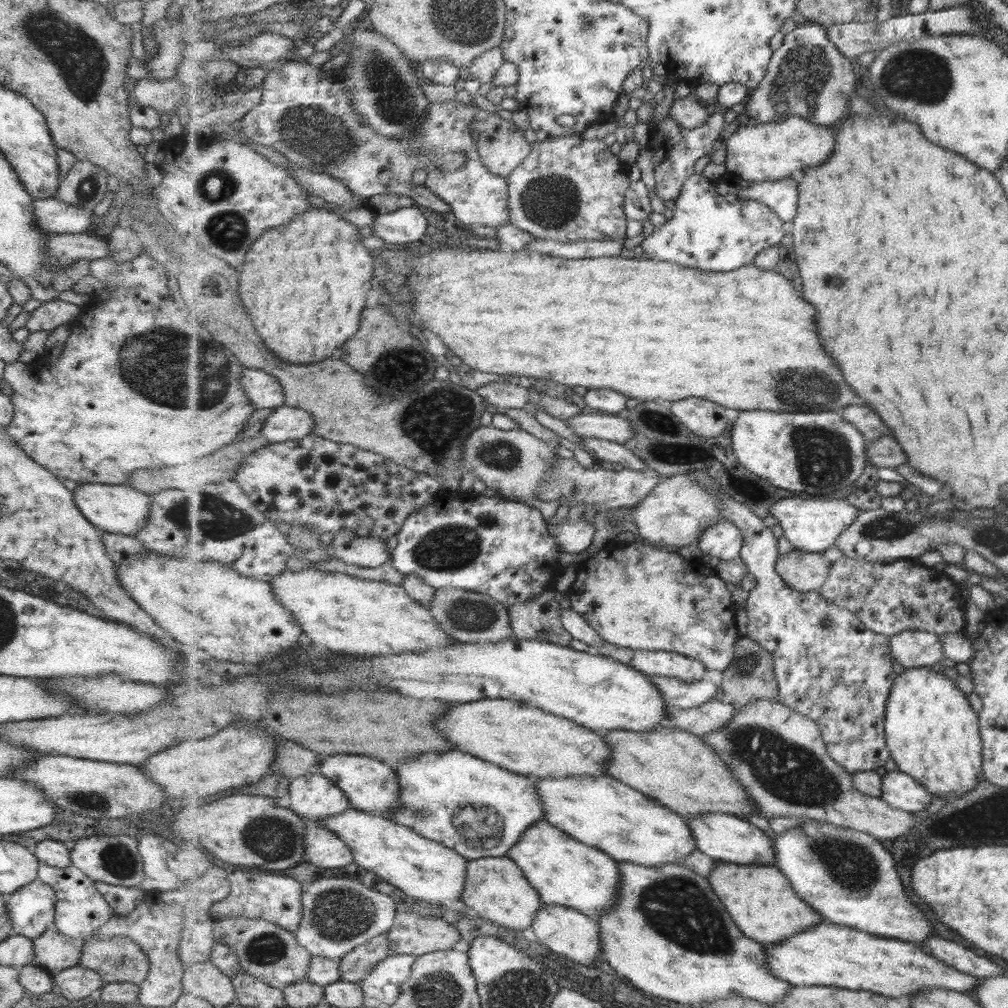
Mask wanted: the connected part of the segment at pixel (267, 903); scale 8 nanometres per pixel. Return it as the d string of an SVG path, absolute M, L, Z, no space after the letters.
M262 870L233 871L229 875L232 889L230 895L213 905L215 919L225 917L225 914L259 918L274 922L279 926L295 933L302 924L304 917L302 896L305 886L288 875L270 874Z

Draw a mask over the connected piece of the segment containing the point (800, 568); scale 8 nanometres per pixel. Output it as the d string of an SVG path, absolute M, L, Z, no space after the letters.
M792 548L780 556L776 570L791 588L810 592L819 590L828 581L833 564L823 556L823 552Z

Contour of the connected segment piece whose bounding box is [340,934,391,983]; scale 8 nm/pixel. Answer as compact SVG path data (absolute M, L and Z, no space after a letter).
M387 934L372 938L340 960L342 980L360 983L371 974L375 965L390 955L390 940Z

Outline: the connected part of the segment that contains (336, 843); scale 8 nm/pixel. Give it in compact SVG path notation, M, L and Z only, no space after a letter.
M311 820L306 825L305 862L317 864L321 868L341 868L347 864L355 864L354 852L338 834Z

